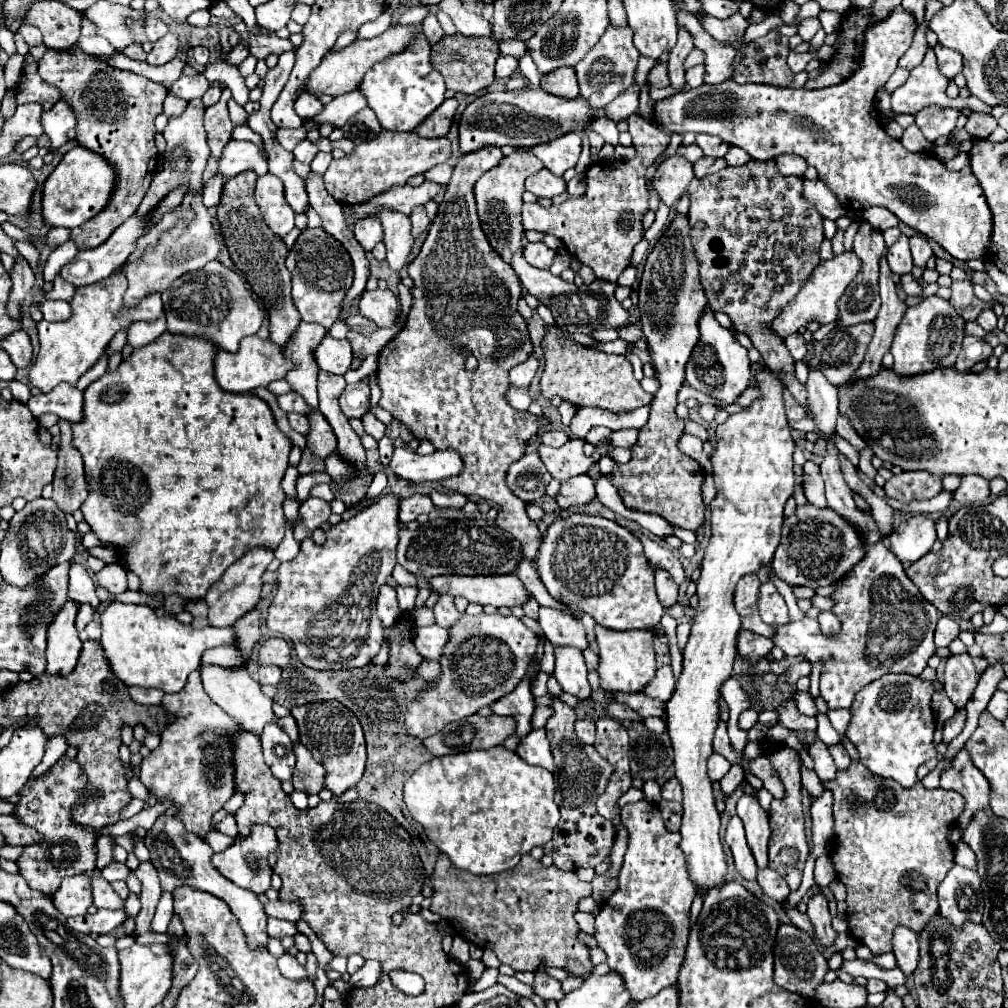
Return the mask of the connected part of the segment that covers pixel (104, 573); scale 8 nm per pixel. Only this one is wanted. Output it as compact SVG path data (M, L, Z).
M113 562L113 564L105 564L97 574L95 574L95 582L99 586L103 586L105 590L109 590L111 594L119 594L127 590L127 576L121 564Z

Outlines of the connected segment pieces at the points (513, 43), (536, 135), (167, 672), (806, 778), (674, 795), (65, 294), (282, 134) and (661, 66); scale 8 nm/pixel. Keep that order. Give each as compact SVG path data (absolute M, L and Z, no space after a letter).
M515 38L499 40L497 46L499 46L499 54L511 54L515 58L519 58L525 52L525 44L521 40L515 40Z
M515 90L515 92L489 92L473 100L465 112L461 114L459 122L459 144L463 152L479 150L483 146L537 146L541 142L549 142L559 138L567 132L575 130L577 126L585 126L595 116L595 110L583 102L583 98L567 100L545 90Z
M113 600L101 614L101 644L105 658L115 674L127 686L159 688L163 692L177 692L185 686L187 676L199 668L201 654L207 648L221 644L233 644L235 636L229 628L205 628L197 630L191 624L183 624L173 616L157 616L147 604L123 604Z
M801 768L801 776L803 776L803 788L805 788L812 797L820 797L824 792L824 788L822 782L819 782L817 774Z
M675 778L667 780L667 782L663 784L661 792L663 792L663 798L665 798L665 800L675 800L675 802L681 802L681 786L679 786L679 782L677 782Z
M57 276L57 278L53 280L53 290L51 290L51 292L45 292L45 300L43 300L43 302L47 302L47 300L55 300L55 298L71 300L73 290L75 290L75 288L73 288L69 282L65 282L61 276Z
M303 124L299 130L279 128L279 130L277 130L277 140L279 140L280 144L284 144L284 148L287 151L292 152L295 146L299 143L299 140L305 138L305 132L307 132L305 124Z
M657 62L657 64L651 68L651 72L649 72L649 76L647 76L647 82L649 82L649 86L653 86L653 88L665 88L665 86L669 86L667 64L665 64L665 62Z

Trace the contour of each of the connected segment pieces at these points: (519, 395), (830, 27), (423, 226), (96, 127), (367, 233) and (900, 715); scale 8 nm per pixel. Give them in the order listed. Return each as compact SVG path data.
M509 388L507 400L509 400L511 408L515 408L515 410L527 410L531 404L531 398L527 394L527 390L517 390L517 388Z
M822 10L818 14L818 18L823 29L826 31L826 34L831 34L833 31L838 31L841 21L843 20L843 15L836 12Z
M423 206L415 208L415 210L409 214L409 220L411 220L411 224L413 224L413 228L411 228L411 236L413 236L413 238L419 238L419 234L423 234L423 232L427 230L427 226L429 226L429 218L427 218Z
M49 48L39 64L39 74L45 82L55 86L61 92L61 100L71 106L77 118L75 130L79 146L99 154L115 170L115 188L107 206L97 216L71 230L71 240L77 244L77 248L91 250L101 246L115 232L115 228L135 214L151 178L157 172L153 120L163 112L163 100L169 90L163 84L151 82L149 78L89 60L79 50L75 54L79 56L71 56L71 50L55 52Z
M363 218L355 224L353 228L355 238L359 240L359 244L365 250L373 250L375 244L379 244L383 240L383 228L379 226L379 222L375 218Z
M885 674L883 678L861 688L851 706L851 724L847 728L847 738L857 746L861 762L881 778L893 778L899 784L911 788L917 782L917 768L933 758L937 758L937 750L931 746L935 732L935 714L931 708L933 684L929 680L921 680L911 674Z

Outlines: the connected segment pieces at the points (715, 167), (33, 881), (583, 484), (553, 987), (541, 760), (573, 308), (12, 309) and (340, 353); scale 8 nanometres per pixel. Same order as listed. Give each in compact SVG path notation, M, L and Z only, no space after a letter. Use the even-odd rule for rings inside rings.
M703 156L701 160L695 162L695 176L697 178L703 178L707 174L719 172L725 166L727 166L727 160L725 158L707 158L707 156Z
M59 760L47 774L31 778L31 782L27 782L27 786L23 786L21 790L21 802L17 804L15 818L29 822L31 828L39 830L39 834L43 834L45 838L41 844L27 846L21 858L17 860L21 876L29 882L33 890L51 896L57 892L63 878L83 874L83 870L95 868L95 836L71 826L71 808L75 800L85 796L85 782L87 776L75 760Z
M587 474L575 476L575 478L571 478L571 482L561 484L561 490L555 496L555 500L561 510L587 506L589 502L595 500L595 484Z
M539 964L539 968L535 970L535 982L533 982L533 990L537 996L541 996L543 1000L563 1000L565 992L561 990L561 982L551 978L545 972L545 964Z
M545 728L539 730L531 730L519 744L517 754L531 766L541 766L549 772L555 770L553 764L553 754L549 750L549 742L545 738Z
M521 254L511 260L511 266L517 272L521 284L527 288L527 292L533 294L535 298L539 298L553 312L553 318L563 332L591 334L595 330L603 330L603 328L619 330L619 328L631 324L629 322L631 314L621 306L621 302L613 294L617 288L617 284L613 284L613 282L595 280L593 284L575 286L575 284L565 282L561 276L553 276L549 270L533 268Z
M19 258L11 270L11 282L13 282L13 288L11 288L11 294L9 294L9 302L7 302L7 312L9 316L21 324L23 320L23 314L21 314L21 304L25 302L25 298L29 296L33 284L35 284L35 274L33 270L29 268L29 264Z
M325 336L319 346L313 350L313 358L319 366L319 370L333 372L333 374L345 374L351 368L351 344L347 340L335 340L331 336Z

